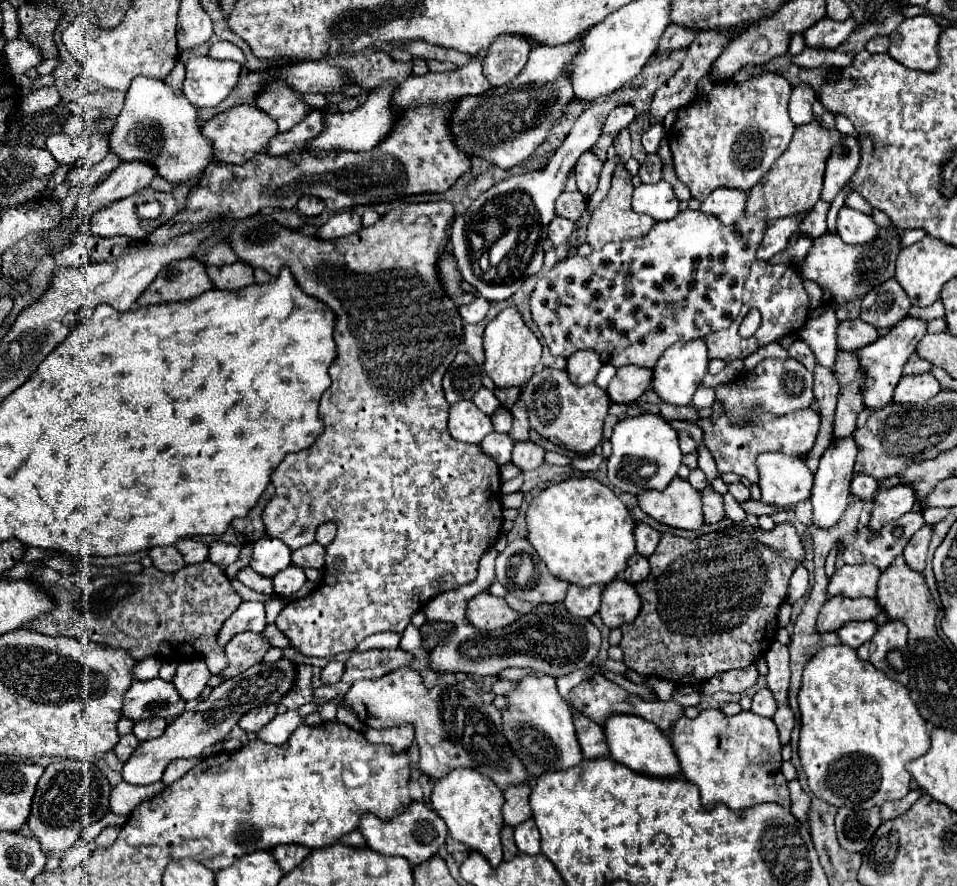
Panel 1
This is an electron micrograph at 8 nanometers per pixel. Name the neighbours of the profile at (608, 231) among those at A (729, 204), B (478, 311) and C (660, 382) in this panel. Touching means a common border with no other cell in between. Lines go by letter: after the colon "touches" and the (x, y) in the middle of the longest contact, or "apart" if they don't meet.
A: apart
B: apart
C: apart

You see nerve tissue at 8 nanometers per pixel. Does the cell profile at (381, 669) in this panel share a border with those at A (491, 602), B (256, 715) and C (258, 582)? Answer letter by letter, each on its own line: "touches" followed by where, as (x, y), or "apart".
A: apart
B: apart
C: apart

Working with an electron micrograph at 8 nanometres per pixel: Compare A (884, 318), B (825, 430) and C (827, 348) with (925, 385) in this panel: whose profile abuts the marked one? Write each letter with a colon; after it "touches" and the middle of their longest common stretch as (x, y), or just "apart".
A: apart
B: apart
C: apart

